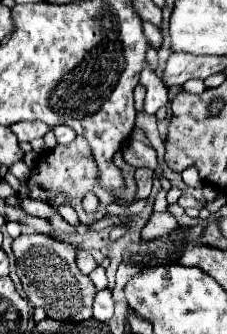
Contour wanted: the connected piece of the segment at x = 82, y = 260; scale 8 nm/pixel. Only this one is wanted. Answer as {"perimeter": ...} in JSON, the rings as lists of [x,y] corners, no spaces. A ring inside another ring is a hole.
{"perimeter":[[[78,249],[78,267],[80,267],[80,271],[82,271],[84,275],[88,275],[90,271],[94,271],[96,265],[98,265],[98,263],[94,261],[92,255],[88,255],[88,253],[84,253],[84,251]]]}

